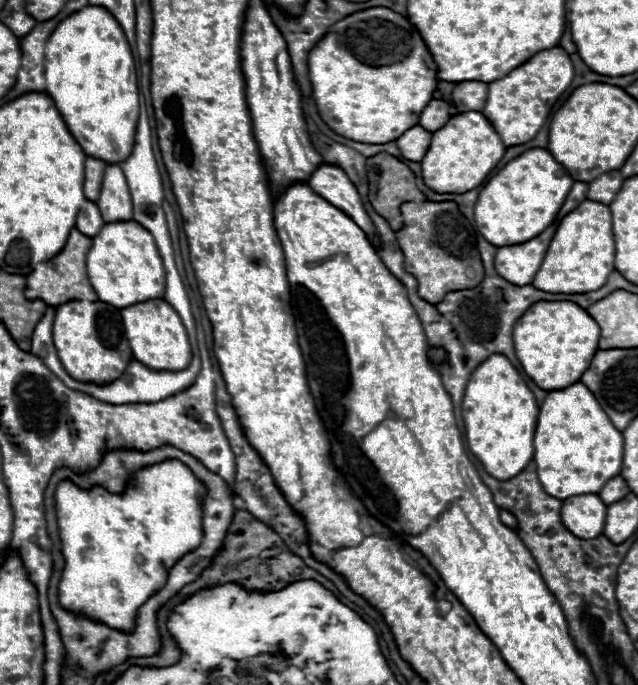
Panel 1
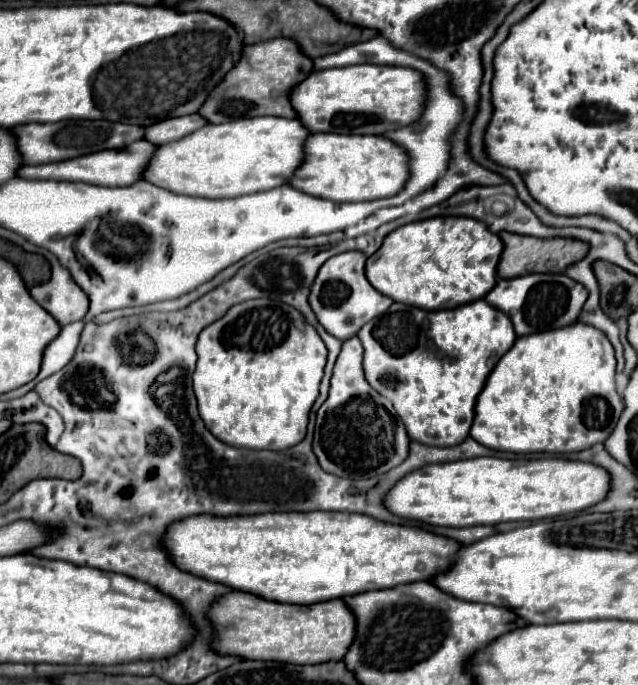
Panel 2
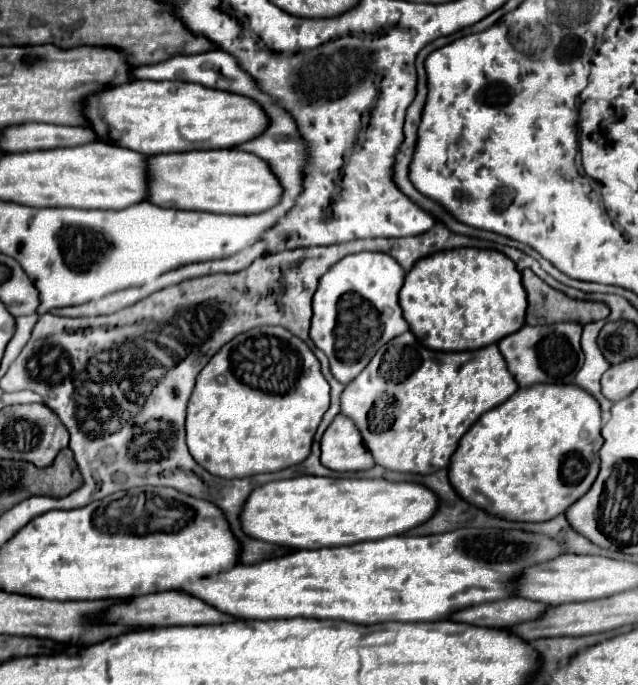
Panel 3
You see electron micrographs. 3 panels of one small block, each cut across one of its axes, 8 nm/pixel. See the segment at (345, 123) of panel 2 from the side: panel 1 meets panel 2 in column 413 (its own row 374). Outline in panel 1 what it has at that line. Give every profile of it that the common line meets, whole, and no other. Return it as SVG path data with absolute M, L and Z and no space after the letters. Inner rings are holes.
M86 300L64 304L62 308L56 308L52 332L62 366L78 382L110 384L118 380L132 362L132 352L124 336L120 310L110 308L110 304L86 304Z

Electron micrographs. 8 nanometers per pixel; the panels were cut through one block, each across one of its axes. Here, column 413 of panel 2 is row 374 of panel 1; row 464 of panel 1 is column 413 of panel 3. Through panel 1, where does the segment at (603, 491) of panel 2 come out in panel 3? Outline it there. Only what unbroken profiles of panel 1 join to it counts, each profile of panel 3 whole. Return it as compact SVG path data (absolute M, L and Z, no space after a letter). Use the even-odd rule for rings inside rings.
M296 476L254 488L242 506L240 526L246 536L268 544L294 550L326 548L404 534L426 522L436 504L436 494L414 482Z

